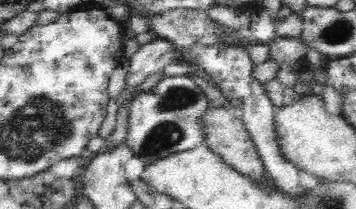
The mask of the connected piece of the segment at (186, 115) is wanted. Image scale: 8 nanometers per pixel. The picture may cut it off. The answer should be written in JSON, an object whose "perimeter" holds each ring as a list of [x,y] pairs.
{"perimeter":[[[179,75],[164,78],[148,91],[137,94],[127,109],[128,129],[125,139],[133,155],[140,157],[145,165],[150,165],[204,143],[205,137],[197,120],[207,106],[202,91],[188,76]]]}

